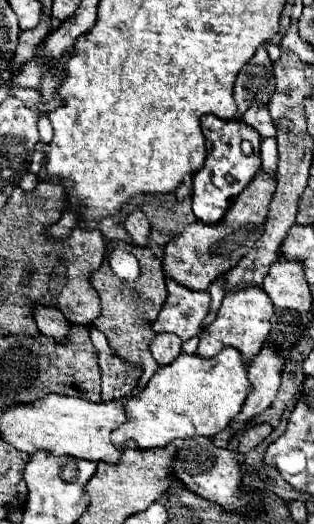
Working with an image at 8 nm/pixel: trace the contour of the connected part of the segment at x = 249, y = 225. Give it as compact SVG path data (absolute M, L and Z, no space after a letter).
M259 170L259 174L251 180L251 184L247 184L247 188L229 206L221 222L187 224L185 230L165 246L163 272L175 282L191 290L207 290L207 286L217 276L237 266L237 262L255 246L255 242L263 234L263 226L267 220L267 210L269 210L273 194L275 194L275 176Z

